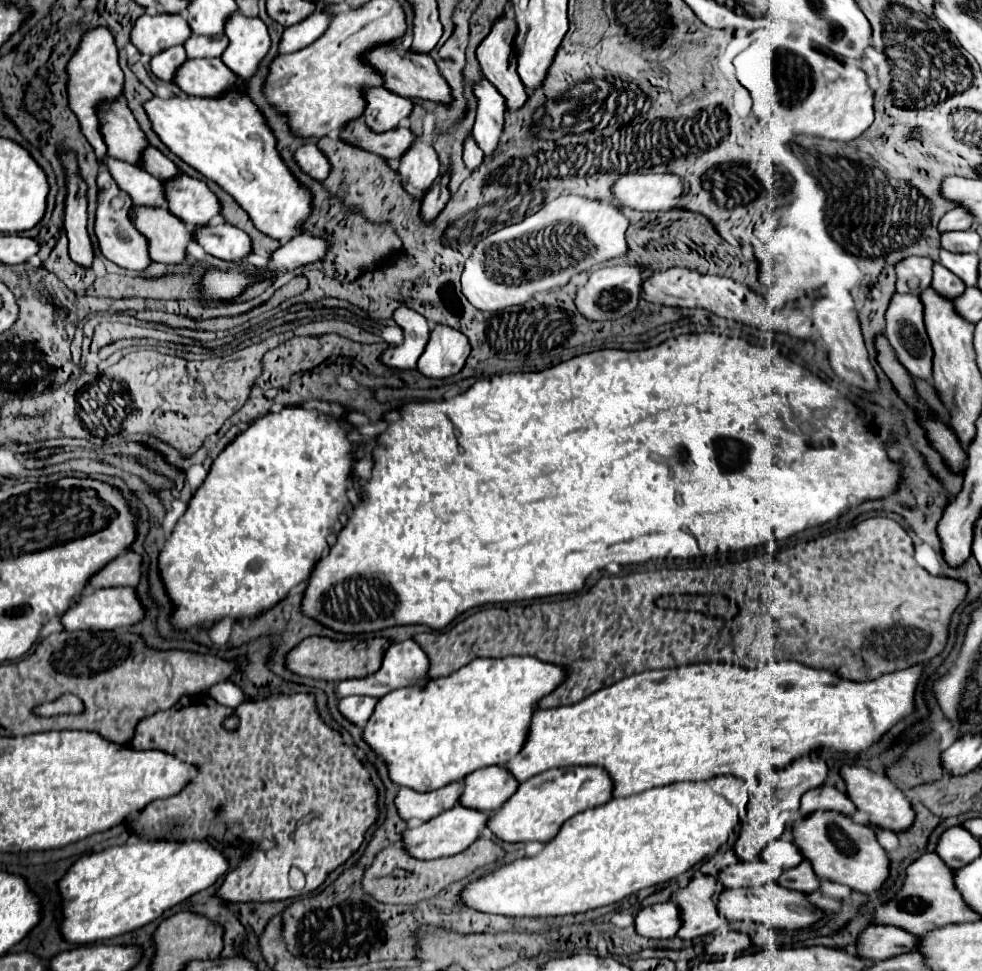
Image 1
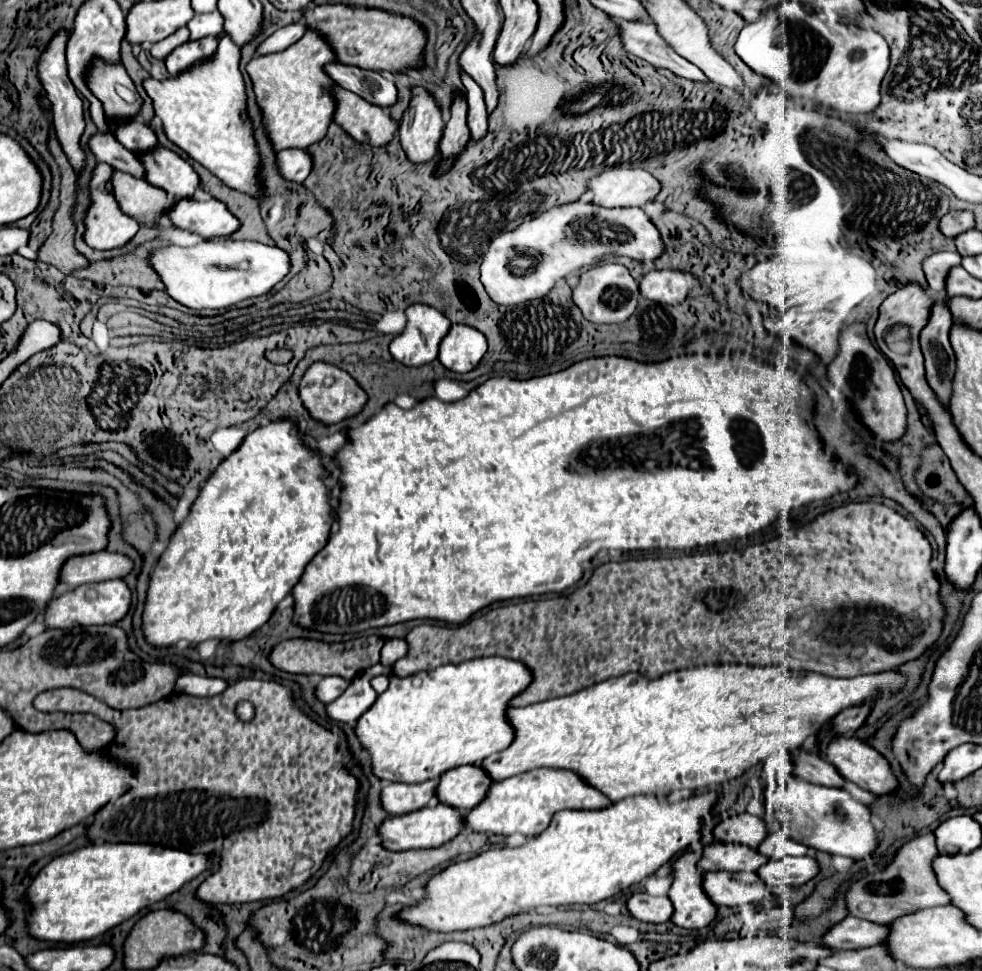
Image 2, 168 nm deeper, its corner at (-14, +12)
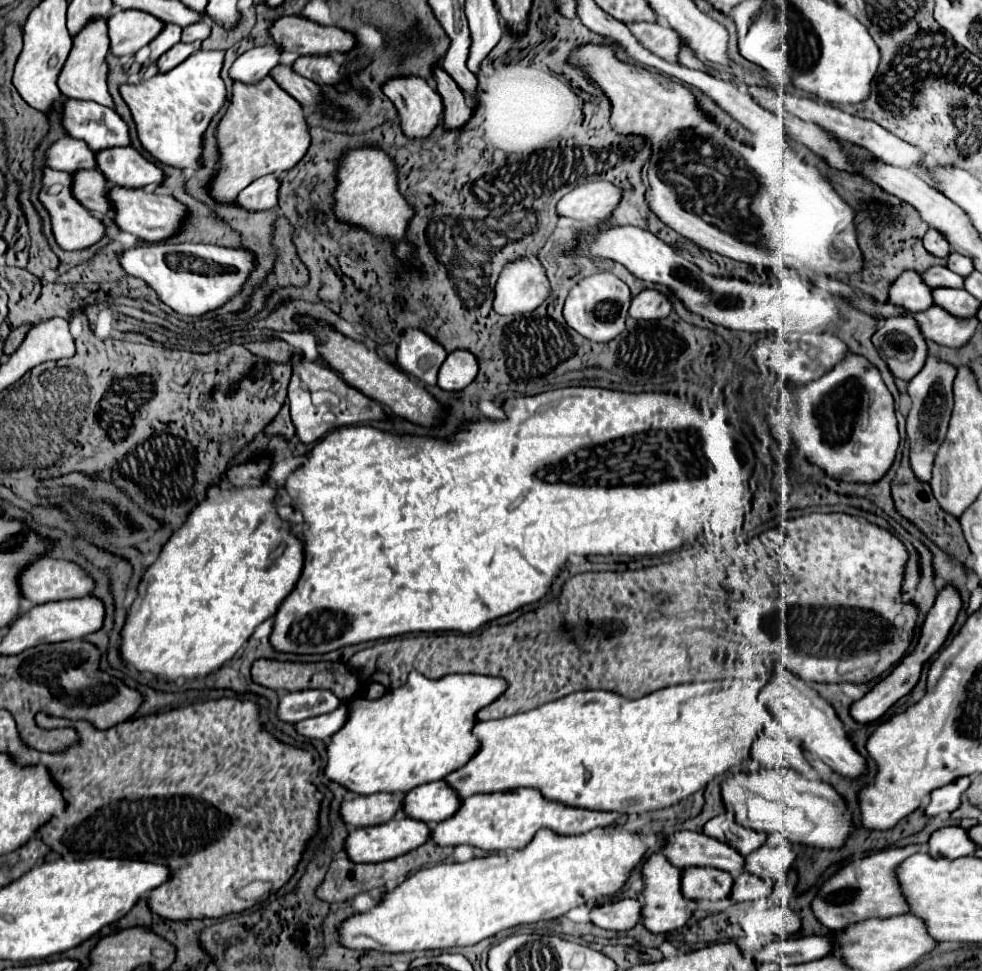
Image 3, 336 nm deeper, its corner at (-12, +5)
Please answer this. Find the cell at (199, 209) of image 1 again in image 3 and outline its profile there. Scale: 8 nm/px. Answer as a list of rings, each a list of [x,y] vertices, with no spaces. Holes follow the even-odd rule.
[[[111,147],[97,151],[95,163],[109,185],[137,189],[147,185],[161,185],[163,181],[163,171],[133,147]]]

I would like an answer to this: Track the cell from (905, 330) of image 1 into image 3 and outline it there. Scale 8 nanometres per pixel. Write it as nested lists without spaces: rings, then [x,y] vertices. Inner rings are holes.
[[[929,357],[925,367],[909,381],[907,393],[911,397],[911,411],[907,415],[907,441],[909,441],[909,465],[911,471],[915,473],[917,481],[929,483],[931,481],[931,471],[933,471],[933,461],[937,455],[937,449],[941,447],[951,409],[953,409],[953,379],[957,371],[955,367],[939,361],[937,357]]]

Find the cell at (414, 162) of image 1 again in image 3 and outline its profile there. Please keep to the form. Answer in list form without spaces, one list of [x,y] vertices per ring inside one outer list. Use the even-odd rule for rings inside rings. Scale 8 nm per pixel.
[[[417,75],[393,77],[383,83],[383,93],[393,101],[401,115],[401,129],[405,135],[429,135],[443,111],[443,101],[437,89]]]

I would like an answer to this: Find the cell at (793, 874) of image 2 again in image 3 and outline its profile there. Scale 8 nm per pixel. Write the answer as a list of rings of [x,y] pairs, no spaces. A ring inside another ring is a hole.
[[[733,871],[733,879],[735,879],[735,885],[733,885],[731,895],[729,895],[729,899],[733,899],[733,901],[759,899],[765,893],[769,895],[773,889],[771,883],[765,883],[765,881],[753,877],[749,873],[743,873],[743,871]]]

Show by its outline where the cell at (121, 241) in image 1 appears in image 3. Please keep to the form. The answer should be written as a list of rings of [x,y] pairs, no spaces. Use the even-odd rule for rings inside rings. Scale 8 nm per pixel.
[[[43,169],[43,177],[41,177],[41,193],[39,193],[39,201],[43,203],[43,207],[47,209],[49,217],[51,217],[51,231],[55,235],[55,241],[61,249],[85,249],[93,243],[97,243],[103,233],[105,227],[99,219],[93,219],[89,215],[89,211],[85,211],[85,207],[81,207],[81,203],[77,203],[69,191],[69,173],[61,173],[61,171],[53,171],[53,169]]]

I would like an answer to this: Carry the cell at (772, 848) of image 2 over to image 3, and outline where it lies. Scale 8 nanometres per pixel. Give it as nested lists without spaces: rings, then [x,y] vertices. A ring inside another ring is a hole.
[[[759,847],[745,857],[745,871],[765,881],[787,881],[787,875],[795,863],[795,853],[787,847]]]

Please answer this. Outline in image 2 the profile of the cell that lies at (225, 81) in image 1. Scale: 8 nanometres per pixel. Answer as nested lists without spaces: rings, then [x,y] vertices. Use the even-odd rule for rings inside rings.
[[[207,36],[205,40],[187,42],[187,44],[183,44],[183,48],[175,48],[175,52],[171,52],[171,56],[167,56],[165,64],[167,64],[167,70],[171,76],[179,76],[181,72],[193,68],[195,64],[213,58],[215,52],[217,52],[217,42],[215,42],[215,38]]]

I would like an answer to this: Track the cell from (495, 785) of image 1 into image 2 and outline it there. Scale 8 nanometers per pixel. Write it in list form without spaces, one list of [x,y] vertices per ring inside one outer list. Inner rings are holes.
[[[477,764],[445,772],[439,780],[439,802],[469,812],[479,806],[495,780]]]

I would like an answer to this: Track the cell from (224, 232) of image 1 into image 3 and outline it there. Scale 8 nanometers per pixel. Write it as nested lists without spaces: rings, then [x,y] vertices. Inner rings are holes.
[[[111,187],[107,191],[107,199],[113,209],[113,221],[121,231],[137,235],[145,243],[157,243],[177,233],[185,219],[185,207],[169,197],[157,193],[145,193],[145,189],[125,189],[125,187]]]

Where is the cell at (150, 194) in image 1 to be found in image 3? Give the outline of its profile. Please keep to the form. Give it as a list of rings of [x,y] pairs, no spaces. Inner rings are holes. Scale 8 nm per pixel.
[[[61,137],[45,149],[45,167],[73,173],[79,169],[97,169],[97,163],[93,159],[93,151],[89,151],[85,143]]]

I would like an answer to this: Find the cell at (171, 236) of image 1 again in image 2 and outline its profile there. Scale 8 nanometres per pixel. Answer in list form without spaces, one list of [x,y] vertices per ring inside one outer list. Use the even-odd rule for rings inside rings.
[[[115,170],[113,176],[113,192],[123,212],[139,218],[139,222],[149,228],[153,228],[157,218],[163,218],[177,204],[177,198],[169,196],[167,192],[147,184],[145,180],[135,180],[119,170]],[[147,216],[155,216],[155,220],[149,220]]]

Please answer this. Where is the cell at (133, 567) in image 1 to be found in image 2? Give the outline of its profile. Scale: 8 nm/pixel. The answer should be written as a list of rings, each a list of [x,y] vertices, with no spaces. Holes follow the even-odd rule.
[[[93,552],[91,556],[73,556],[63,566],[63,584],[81,586],[91,582],[105,582],[125,578],[133,570],[133,560],[119,552]]]

